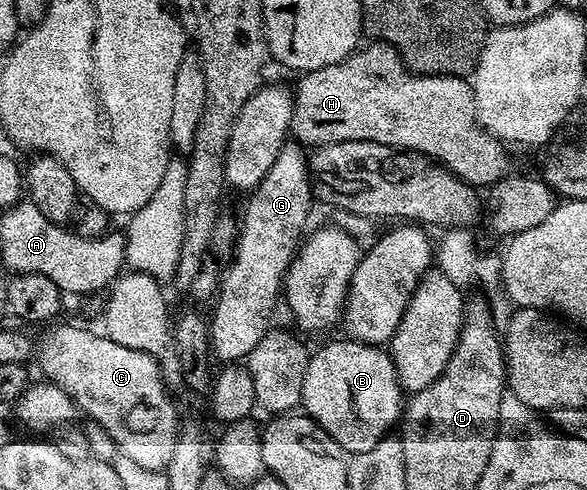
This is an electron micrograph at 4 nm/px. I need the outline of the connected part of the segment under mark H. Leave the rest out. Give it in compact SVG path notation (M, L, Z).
M375 40L370 44L374 45L368 46L367 49L365 47L359 48L338 65L329 65L323 69L314 69L311 73L303 73L297 78L299 80L298 86L293 86L292 89L294 110L292 111L292 119L290 120L290 133L297 144L303 147L309 147L309 145L329 147L341 141L371 141L372 143L380 143L391 151L421 153L423 157L429 157L431 161L441 162L450 172L455 173L462 180L467 181L475 187L489 187L507 176L509 169L506 168L510 165L509 159L506 158L507 150L501 141L496 140L491 133L486 132L478 124L474 107L474 91L471 82L466 77L427 77L425 75L415 75L403 65L402 56L387 41Z

